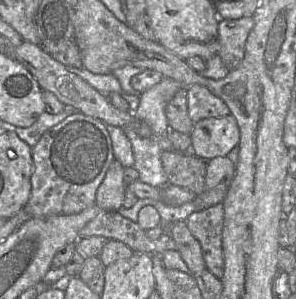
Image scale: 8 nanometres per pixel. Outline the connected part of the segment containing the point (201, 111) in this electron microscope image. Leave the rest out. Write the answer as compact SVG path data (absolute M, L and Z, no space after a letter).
M194 84L184 88L187 94L188 114L194 123L205 118L230 114L225 102L204 86Z

